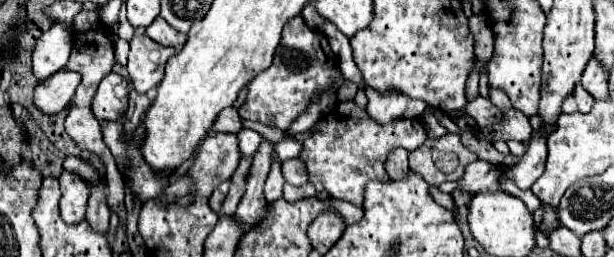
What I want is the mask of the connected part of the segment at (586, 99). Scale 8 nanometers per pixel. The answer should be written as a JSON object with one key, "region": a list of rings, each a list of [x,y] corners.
{"region":[[[579,85],[579,87],[575,87],[575,101],[577,101],[577,105],[579,105],[579,111],[581,111],[581,113],[589,113],[589,111],[591,111],[591,107],[593,107],[593,103],[595,103],[593,95],[591,95],[591,93],[587,93],[581,85]]]}

